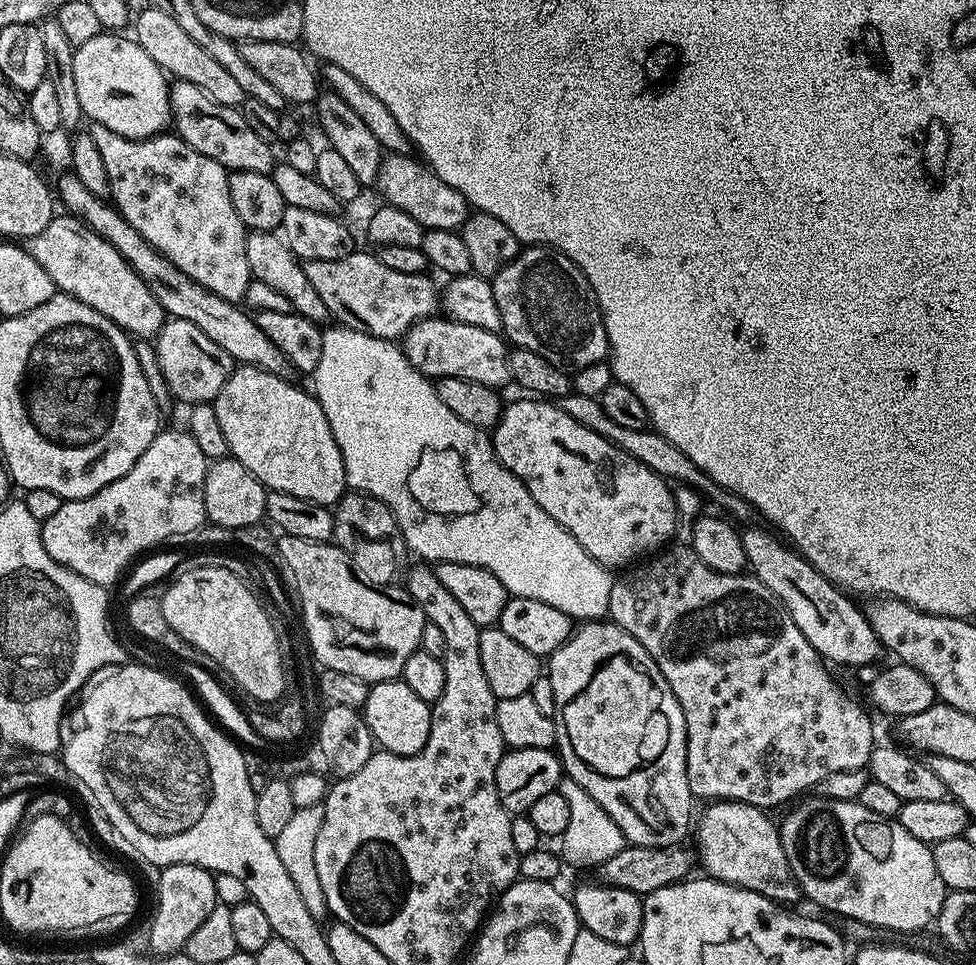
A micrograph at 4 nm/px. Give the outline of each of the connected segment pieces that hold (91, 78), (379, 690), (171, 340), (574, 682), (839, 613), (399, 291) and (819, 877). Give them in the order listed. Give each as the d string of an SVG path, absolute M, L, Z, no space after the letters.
M101 34L90 38L90 42L79 45L73 54L74 81L78 90L78 102L81 103L83 115L89 121L101 123L110 130L124 135L128 139L144 140L148 137L161 135L171 125L172 111L170 110L169 77L164 69L159 68L142 50L135 39L124 36L107 36Z
M402 678L371 685L362 715L372 732L373 741L385 752L413 756L426 746L432 725L432 709L425 700L418 698L418 694L414 694L414 690L410 690L410 686L406 686Z
M175 318L169 319L154 337L156 352L154 359L161 368L162 377L173 397L177 401L185 400L188 406L197 406L205 402L215 401L228 375L234 371L234 362L218 346L218 342L210 342L194 322L186 322Z
M603 619L590 620L581 623L579 627L572 632L563 645L546 660L546 675L550 686L554 690L554 702L556 708L562 708L562 704L584 686L584 682L588 680L588 676L598 668L598 666L608 666L610 660L616 656L616 660L622 660L626 666L638 664L638 670L650 678L650 682L654 682L654 696L660 692L662 696L652 698L654 702L650 706L654 706L656 710L650 714L648 724L654 724L654 718L664 718L666 720L666 730L668 736L676 736L676 707L678 707L678 698L674 698L674 694L670 690L670 686L666 682L666 678L662 678L662 674L658 670L658 666L654 662L654 658L650 658L650 654L640 645L626 630L622 630L616 624L605 622Z
M748 528L740 532L742 550L748 559L747 567L751 575L757 576L780 599L817 656L828 662L833 660L836 664L851 666L877 663L882 655L880 639L874 634L867 615L844 600L848 599L845 593L817 572L799 552L785 546L779 535L768 532L762 528Z
M354 250L349 256L337 260L305 260L303 266L306 270L306 278L310 278L314 290L318 290L318 298L326 302L329 313L333 317L337 316L340 319L337 321L341 325L361 329L371 336L396 342L403 337L411 324L417 324L419 320L437 315L438 288L432 285L428 274L398 274L398 270L390 270L390 266L382 266L382 262L378 262L378 258L371 251Z
M815 798L816 800L808 800L805 804L797 803L792 813L789 814L788 817L785 818L784 821L779 821L778 827L780 830L780 842L784 847L786 852L786 858L788 859L788 865L790 866L790 870L792 871L792 877L796 879L796 884L799 886L800 891L802 893L803 899L806 901L813 900L816 904L828 904L828 908L832 912L848 912L844 913L849 920L862 920L865 924L868 924L874 930L880 930L880 928L885 928L888 932L894 932L897 928L911 928L914 932L920 932L924 927L931 925L933 921L936 919L936 915L942 910L942 902L944 901L946 895L946 889L944 883L942 882L942 878L938 878L938 870L934 866L934 858L932 857L932 849L927 844L923 844L921 840L918 838L914 838L914 834L906 834L906 830L902 830L902 826L895 819L889 818L887 816L879 816L878 814L874 814L874 810L866 810L866 806L862 806L857 801L854 800L825 800L823 798Z

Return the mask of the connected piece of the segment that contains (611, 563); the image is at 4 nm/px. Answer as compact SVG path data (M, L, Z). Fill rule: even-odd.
M544 398L524 399L528 400L503 405L500 420L491 429L490 439L492 451L502 466L523 480L534 502L538 502L554 522L561 524L584 547L586 554L590 554L590 558L609 570L623 569L645 554L663 549L676 532L676 500L668 489L671 488L669 481L642 462L633 460L624 449L610 446L609 441L597 432L585 430L564 412L559 403Z

